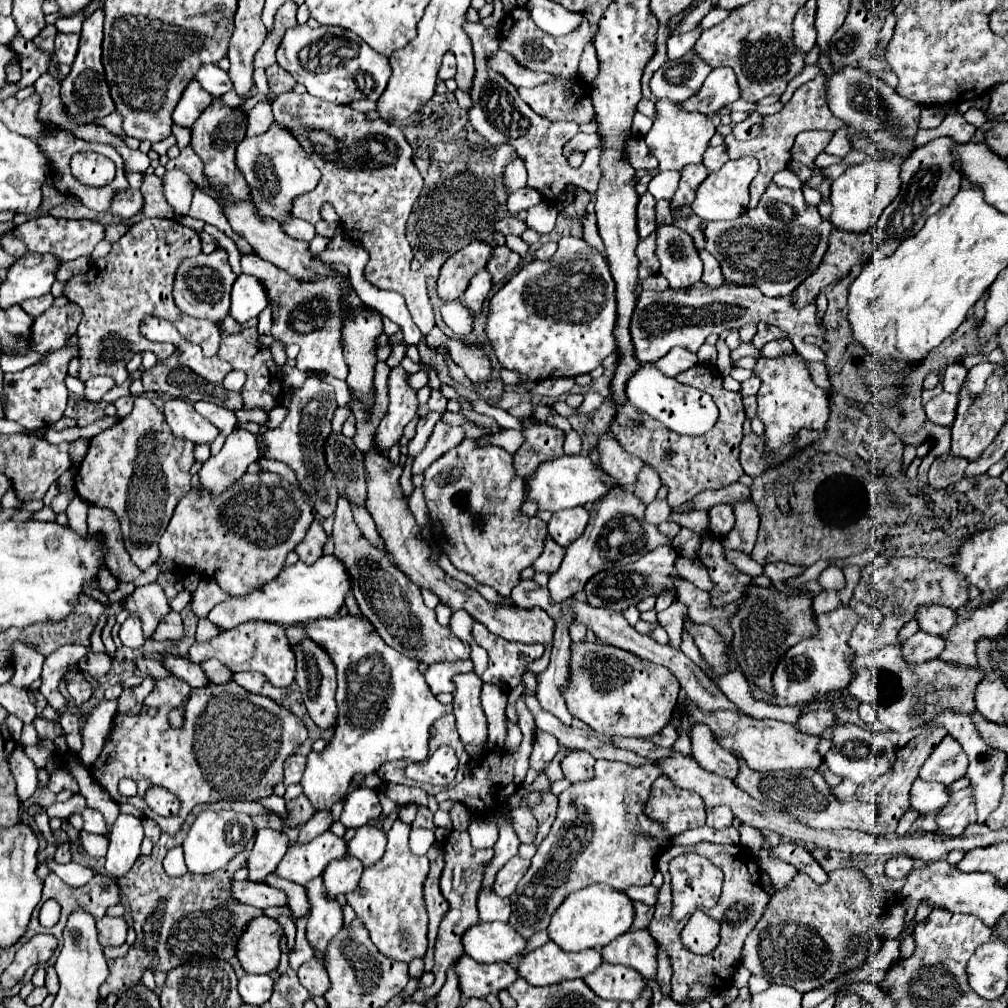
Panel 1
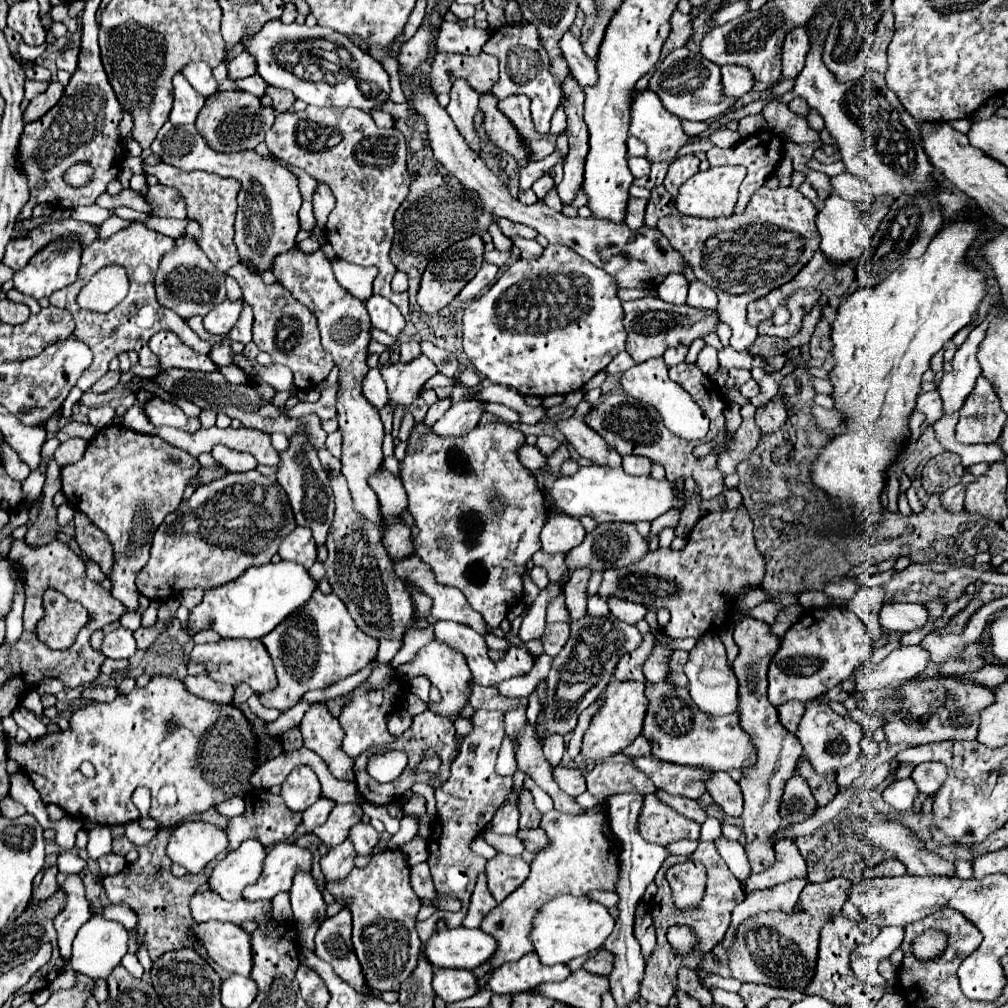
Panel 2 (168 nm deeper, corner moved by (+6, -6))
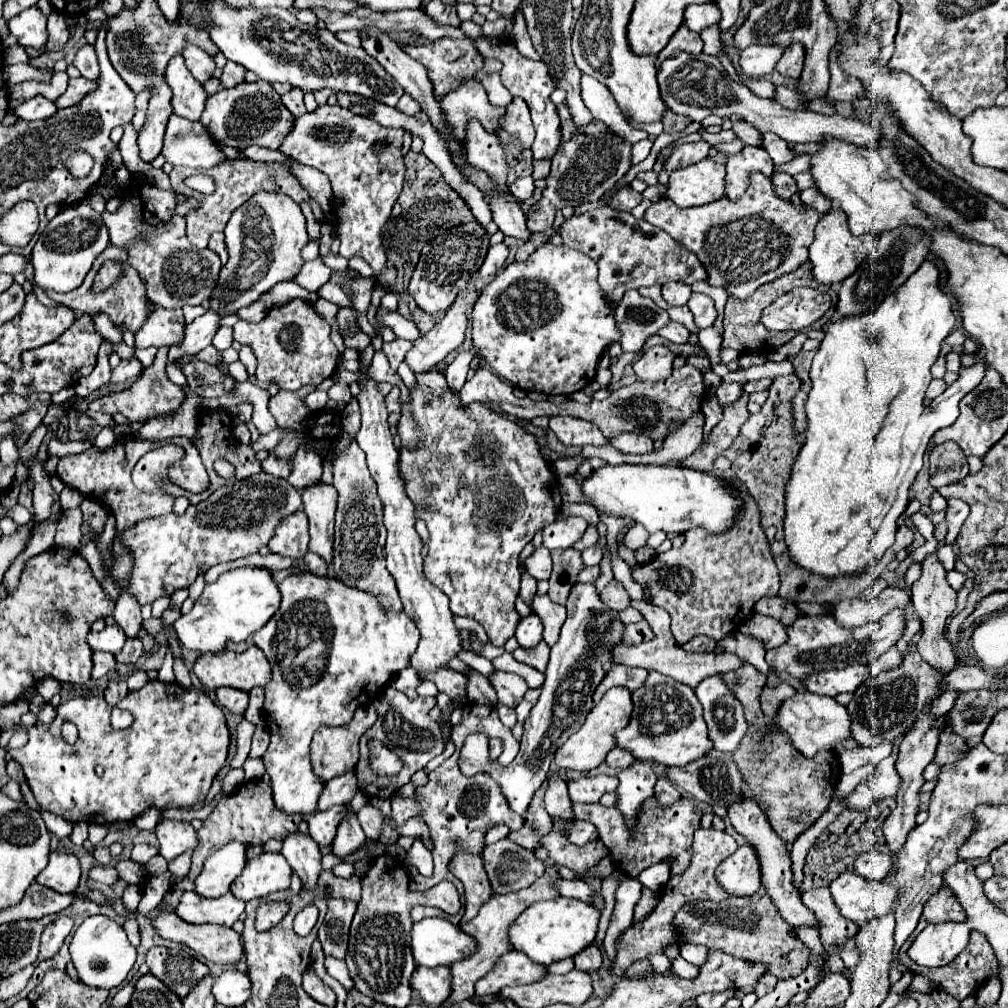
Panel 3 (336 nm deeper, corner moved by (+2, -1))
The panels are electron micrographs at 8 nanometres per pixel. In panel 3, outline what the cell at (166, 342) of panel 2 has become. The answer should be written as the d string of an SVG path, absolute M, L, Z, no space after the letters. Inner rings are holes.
M150 305L150 315L140 331L134 333L136 349L142 347L170 347L182 341L184 335L184 315L182 309L162 309Z

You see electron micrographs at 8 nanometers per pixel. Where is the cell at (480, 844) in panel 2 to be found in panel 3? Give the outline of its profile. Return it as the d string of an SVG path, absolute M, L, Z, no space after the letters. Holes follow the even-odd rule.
M498 825L498 827L492 827L492 829L486 833L486 843L496 843L496 841L504 839L508 833L510 833L510 829L508 829L506 825Z

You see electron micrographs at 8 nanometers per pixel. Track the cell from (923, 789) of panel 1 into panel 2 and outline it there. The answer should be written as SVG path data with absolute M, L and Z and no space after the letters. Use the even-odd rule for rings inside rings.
M912 778L890 782L888 788L884 790L884 800L886 800L892 808L896 808L896 810L900 810L900 812L912 808L916 796L918 796L918 788L916 788L916 784L914 784Z

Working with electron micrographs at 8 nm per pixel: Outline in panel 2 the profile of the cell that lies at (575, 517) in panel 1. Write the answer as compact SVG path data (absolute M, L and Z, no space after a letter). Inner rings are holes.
M554 514L546 526L542 528L540 534L540 542L542 542L542 550L548 554L564 554L568 550L572 550L574 546L578 546L584 540L584 526L580 524L578 518L572 516L562 516L562 514Z

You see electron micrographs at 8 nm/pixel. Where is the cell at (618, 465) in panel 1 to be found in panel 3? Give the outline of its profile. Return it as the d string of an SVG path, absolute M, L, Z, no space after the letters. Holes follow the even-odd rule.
M550 417L550 429L564 445L608 445L594 423L576 417Z

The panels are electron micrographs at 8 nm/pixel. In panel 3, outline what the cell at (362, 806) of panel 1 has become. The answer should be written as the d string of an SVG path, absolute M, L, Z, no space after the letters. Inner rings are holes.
M330 807L328 811L316 811L308 817L310 837L318 845L330 845L336 835L336 827L346 815L346 807Z

